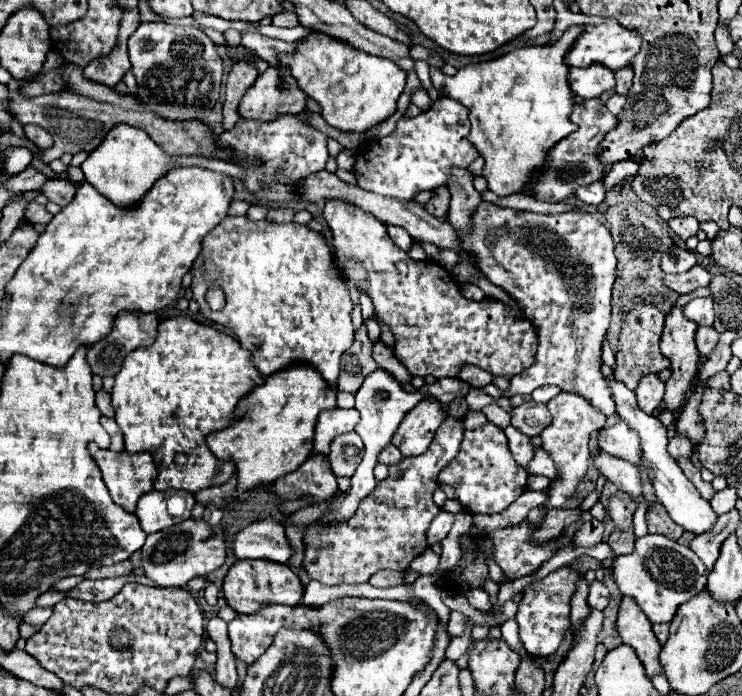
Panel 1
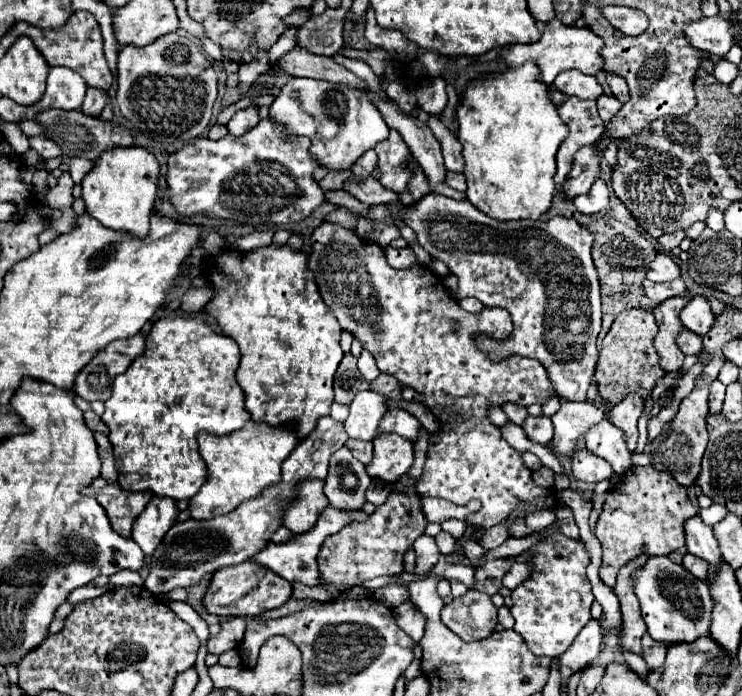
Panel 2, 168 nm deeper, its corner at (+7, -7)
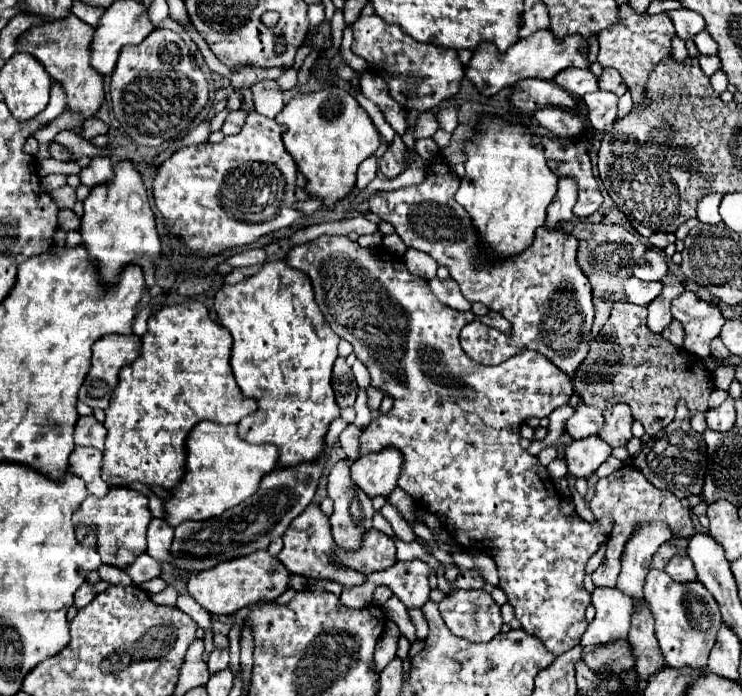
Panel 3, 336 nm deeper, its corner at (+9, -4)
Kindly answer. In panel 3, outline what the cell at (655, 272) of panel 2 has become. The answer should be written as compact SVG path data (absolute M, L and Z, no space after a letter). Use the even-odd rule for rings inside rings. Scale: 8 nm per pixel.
M651 248L637 260L637 264L633 266L633 274L639 280L661 280L665 278L665 274L669 274L669 268L665 258Z

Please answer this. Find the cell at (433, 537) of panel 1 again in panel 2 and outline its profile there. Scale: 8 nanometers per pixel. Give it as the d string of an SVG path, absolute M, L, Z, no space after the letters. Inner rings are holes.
M421 535L419 539L415 539L415 553L417 553L417 561L415 561L415 575L425 575L431 573L433 567L439 561L439 549L433 537L429 535Z

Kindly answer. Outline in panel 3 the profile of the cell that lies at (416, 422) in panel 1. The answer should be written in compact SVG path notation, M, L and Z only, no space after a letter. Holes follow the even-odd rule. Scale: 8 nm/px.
M383 448L381 452L371 452L369 456L361 456L359 460L355 460L351 466L351 480L371 498L377 494L387 496L397 486L397 476L401 474L401 464L403 464L403 456L401 456L401 452L397 452L397 448Z

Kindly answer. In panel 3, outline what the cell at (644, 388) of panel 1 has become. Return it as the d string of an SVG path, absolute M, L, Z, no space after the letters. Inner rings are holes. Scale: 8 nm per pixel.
M613 404L611 408L603 410L605 416L605 428L599 432L605 442L615 448L615 446L625 446L633 434L631 434L631 424L633 424L633 414L629 412L627 404Z

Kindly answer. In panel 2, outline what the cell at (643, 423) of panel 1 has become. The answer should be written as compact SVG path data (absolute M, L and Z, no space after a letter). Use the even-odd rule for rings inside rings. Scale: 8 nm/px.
M699 517L687 521L687 551L709 563L707 579L713 579L719 565L725 561L719 549L719 543L713 535L713 529L705 525Z

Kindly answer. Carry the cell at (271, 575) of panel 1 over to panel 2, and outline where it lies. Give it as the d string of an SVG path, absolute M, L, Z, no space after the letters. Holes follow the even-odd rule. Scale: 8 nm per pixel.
M243 561L239 565L215 571L201 603L209 613L219 617L255 617L269 609L281 607L285 601L289 601L289 597L291 597L291 583L287 583L283 577L279 577L277 573L255 561Z

